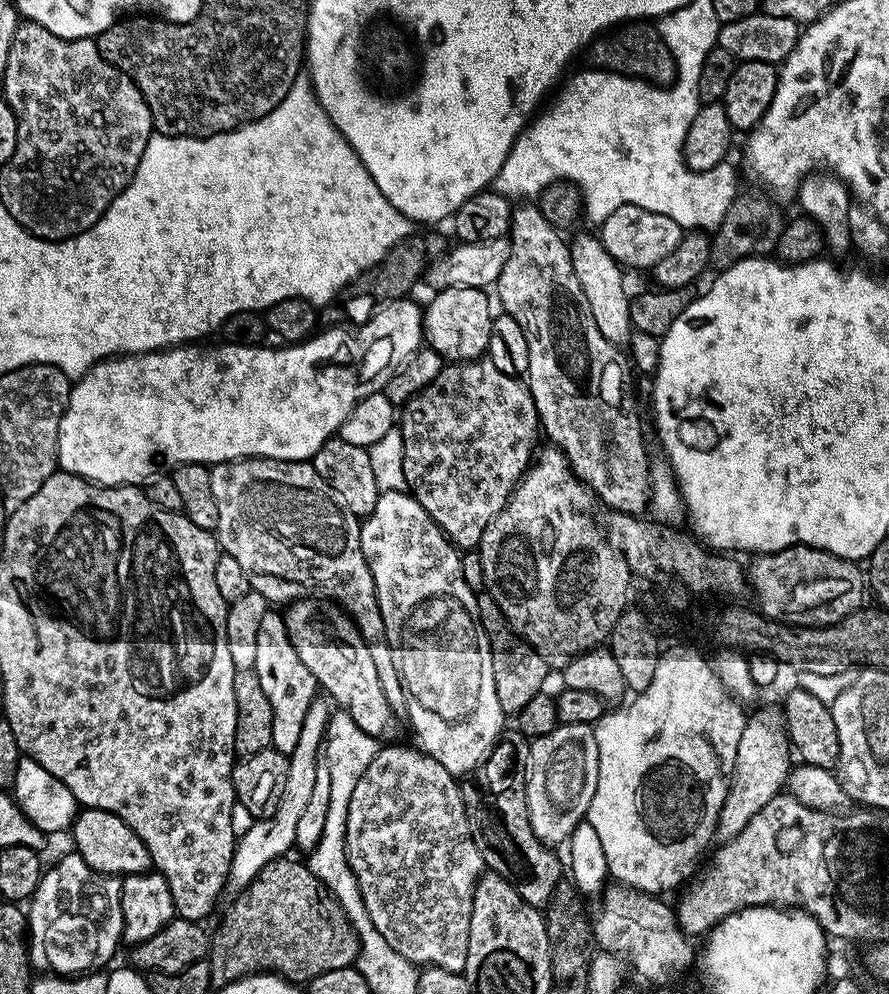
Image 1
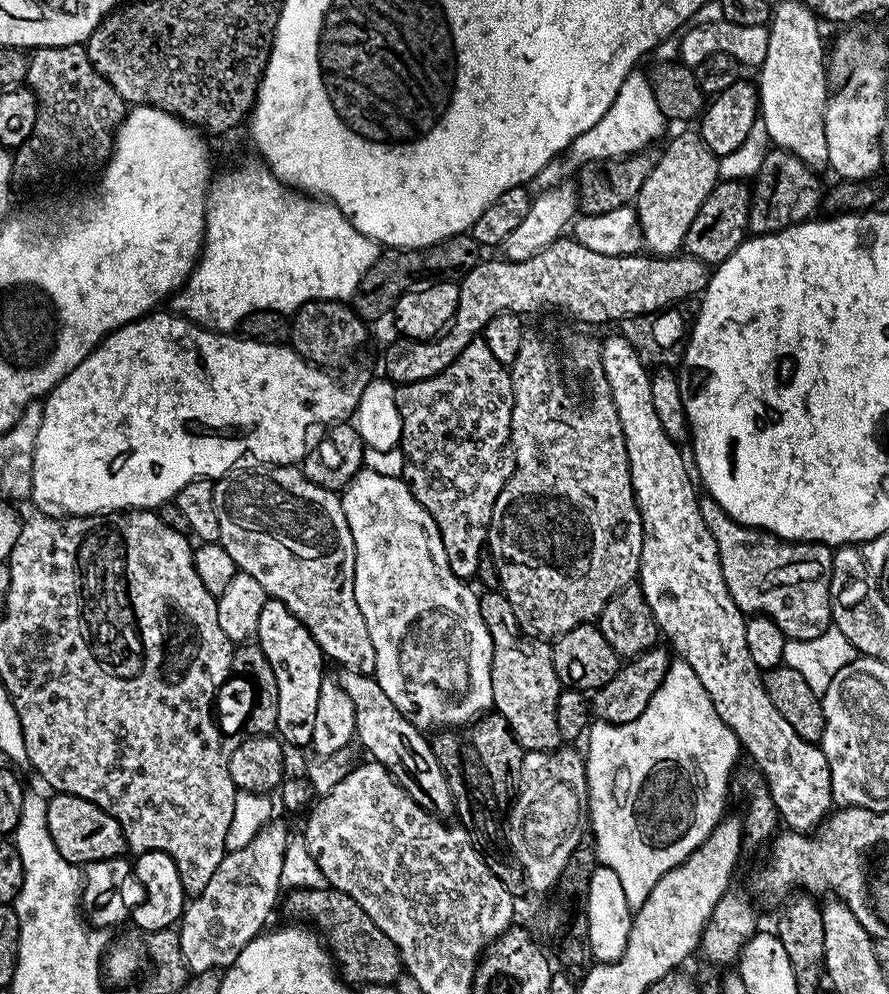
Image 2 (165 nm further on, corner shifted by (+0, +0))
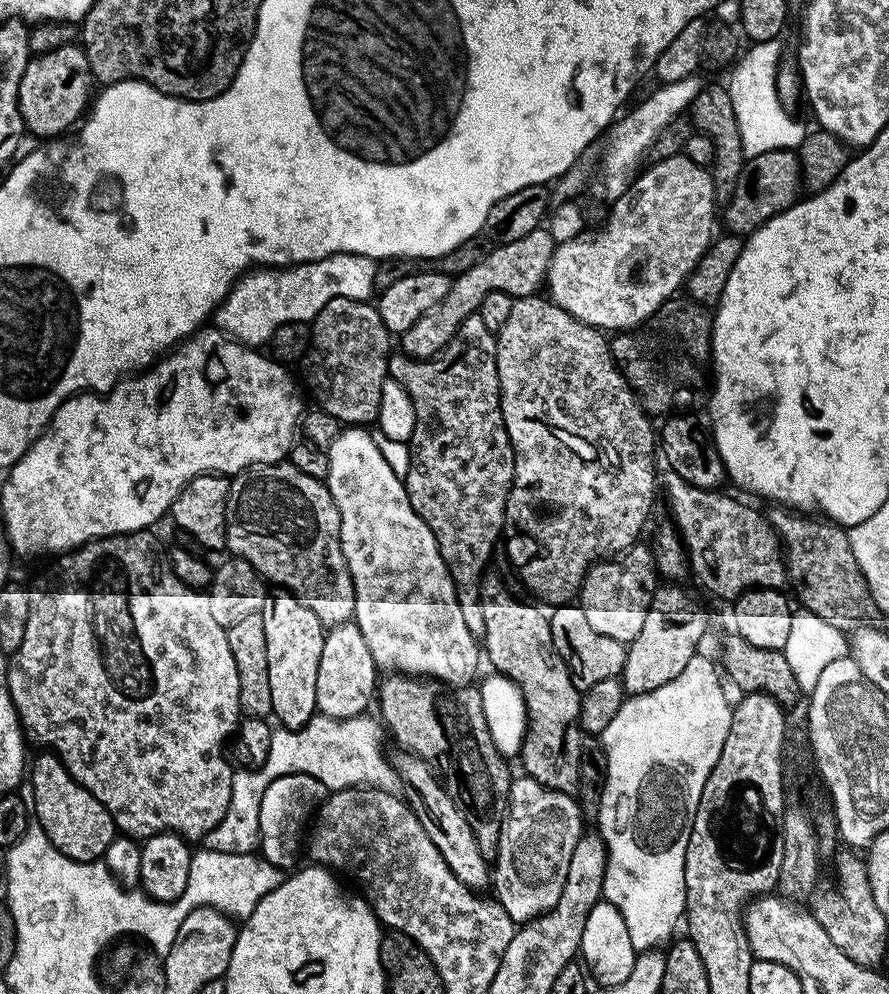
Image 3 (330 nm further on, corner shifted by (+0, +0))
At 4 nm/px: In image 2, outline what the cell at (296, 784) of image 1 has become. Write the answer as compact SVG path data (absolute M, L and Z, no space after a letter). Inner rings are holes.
M276 818L267 823L248 846L225 851L206 890L185 903L184 914L178 921L182 958L189 973L227 970L244 947L265 931L267 924L264 923L282 896L282 862L289 843L287 826Z

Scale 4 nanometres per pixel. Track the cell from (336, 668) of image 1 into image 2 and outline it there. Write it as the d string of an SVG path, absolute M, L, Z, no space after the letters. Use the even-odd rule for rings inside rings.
M347 670L339 673L342 690L350 694L356 711L355 739L369 752L371 759L392 773L392 777L432 816L448 818L453 815L452 791L444 768L434 754L429 737L409 720L386 698L382 686L378 686L375 675L363 676Z

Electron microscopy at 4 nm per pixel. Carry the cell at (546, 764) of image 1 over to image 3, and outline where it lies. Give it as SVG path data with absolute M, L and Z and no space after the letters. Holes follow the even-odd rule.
M523 774L513 779L490 884L493 889L496 887L496 903L504 907L514 922L538 918L558 902L562 886L566 886L566 870L574 846L578 846L582 834L576 798L566 792L550 790Z

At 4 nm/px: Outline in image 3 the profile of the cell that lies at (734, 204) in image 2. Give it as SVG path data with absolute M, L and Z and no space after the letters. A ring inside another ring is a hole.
M793 149L770 150L752 159L745 159L744 169L736 188L727 197L728 205L722 208L722 224L729 233L741 238L757 232L770 218L791 208L802 192L802 175L799 155Z

